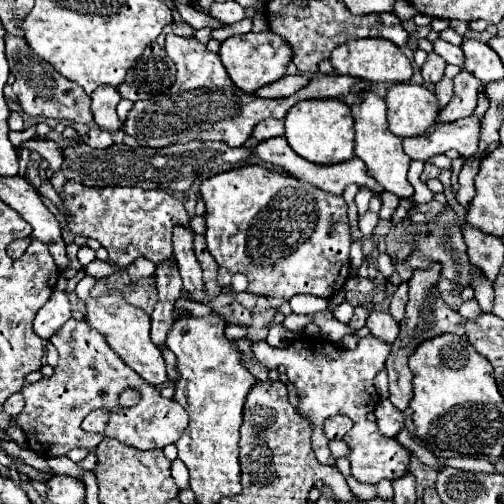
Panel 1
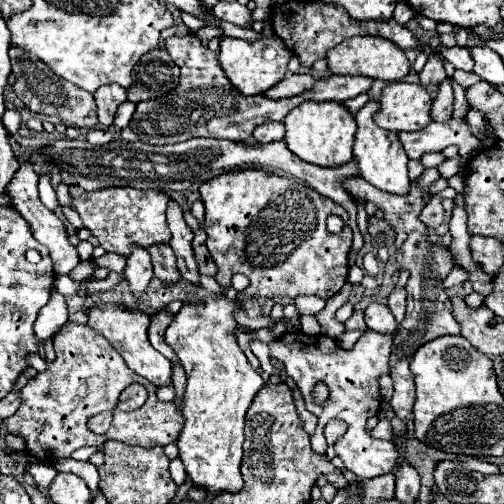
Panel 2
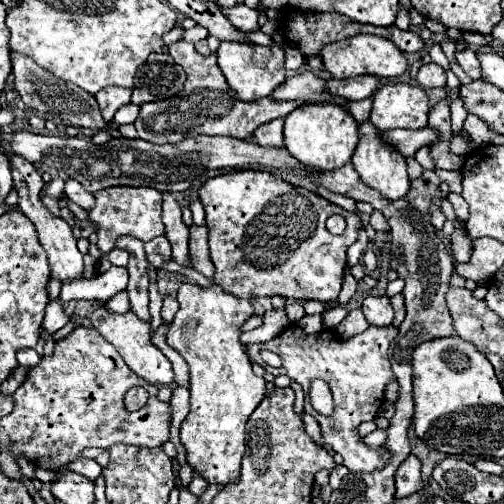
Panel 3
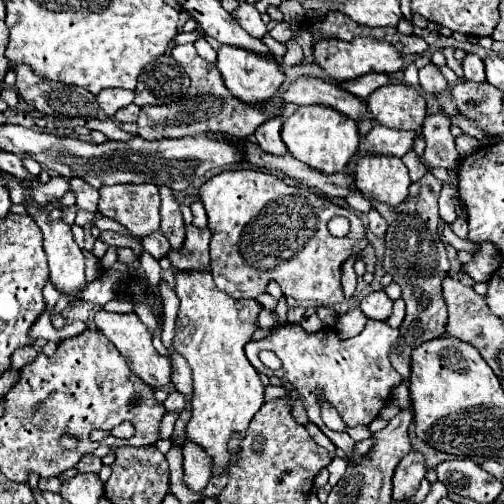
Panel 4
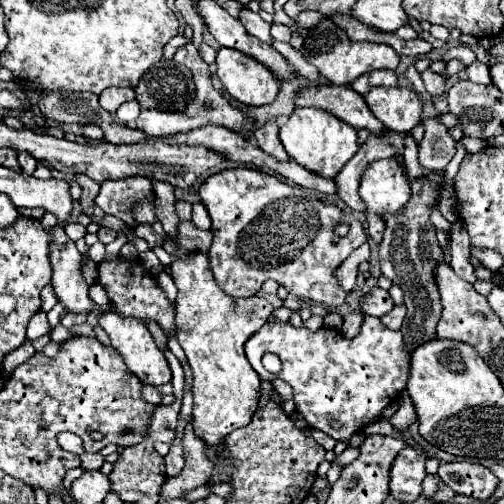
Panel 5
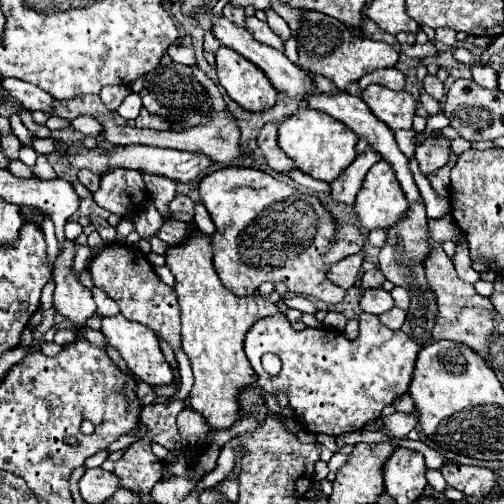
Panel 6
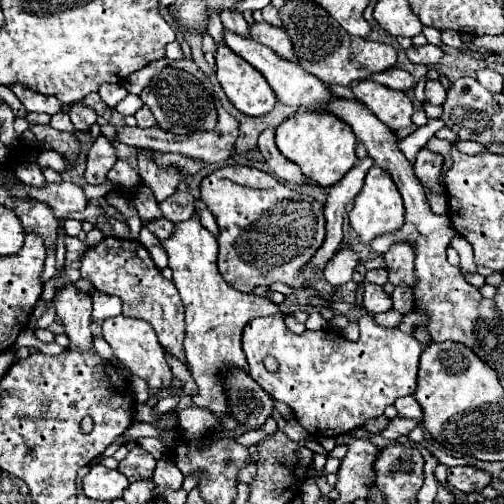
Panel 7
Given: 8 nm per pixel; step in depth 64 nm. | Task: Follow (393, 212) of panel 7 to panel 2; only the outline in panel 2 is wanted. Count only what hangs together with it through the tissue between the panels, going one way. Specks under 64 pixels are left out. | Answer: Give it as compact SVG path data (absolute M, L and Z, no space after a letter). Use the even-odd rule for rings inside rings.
M370 100L366 102L364 108L360 108L356 112L356 122L358 122L358 132L356 132L356 140L354 140L354 158L358 160L358 168L360 168L360 176L370 182L372 186L386 190L390 194L406 194L410 192L410 178L408 178L408 156L398 140L398 134L382 130L376 122L374 122L374 114L378 112L378 102Z

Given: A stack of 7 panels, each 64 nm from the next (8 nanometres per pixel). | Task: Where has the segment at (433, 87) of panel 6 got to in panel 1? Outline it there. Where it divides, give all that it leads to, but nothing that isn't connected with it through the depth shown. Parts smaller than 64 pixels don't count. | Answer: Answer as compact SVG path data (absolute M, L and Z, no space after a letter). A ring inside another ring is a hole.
M430 52L428 58L426 58L426 62L424 62L424 66L420 68L420 70L422 70L422 76L424 76L424 82L426 82L426 84L428 84L428 82L436 84L438 80L442 80L444 68L446 68L444 58L440 58L438 54Z

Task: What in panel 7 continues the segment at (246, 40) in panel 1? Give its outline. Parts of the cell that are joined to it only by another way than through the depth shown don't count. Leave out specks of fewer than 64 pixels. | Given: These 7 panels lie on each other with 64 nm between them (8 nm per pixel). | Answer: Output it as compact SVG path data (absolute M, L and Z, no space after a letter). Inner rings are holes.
M226 44L216 50L216 76L228 100L248 116L264 116L276 104L276 94L270 84Z

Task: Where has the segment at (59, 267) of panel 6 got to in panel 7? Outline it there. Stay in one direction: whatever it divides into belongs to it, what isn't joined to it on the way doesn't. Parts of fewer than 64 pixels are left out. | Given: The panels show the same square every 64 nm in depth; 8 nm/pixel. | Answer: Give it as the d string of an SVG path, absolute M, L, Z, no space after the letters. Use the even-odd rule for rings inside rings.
M66 284L58 290L54 308L62 324L66 326L66 336L70 338L70 348L80 348L84 352L94 350L90 332L92 298L90 294L78 290L74 284Z

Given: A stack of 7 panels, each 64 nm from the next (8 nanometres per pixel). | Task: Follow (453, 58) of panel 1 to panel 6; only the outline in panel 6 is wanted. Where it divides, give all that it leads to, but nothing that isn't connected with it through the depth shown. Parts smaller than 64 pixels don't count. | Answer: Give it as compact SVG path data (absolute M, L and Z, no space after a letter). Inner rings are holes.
M480 64L480 66L472 66L472 80L484 88L496 88L496 70L486 66L486 64Z

